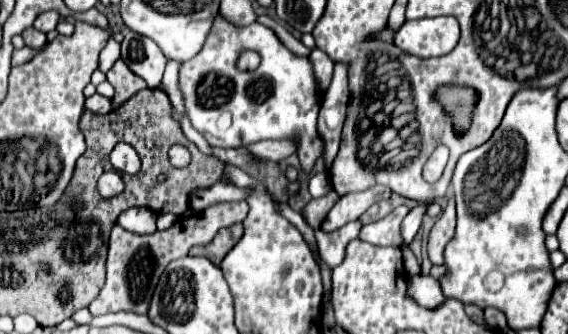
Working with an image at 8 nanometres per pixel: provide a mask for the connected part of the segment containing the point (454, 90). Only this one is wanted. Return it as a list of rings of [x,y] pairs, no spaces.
[[[439,85],[437,99],[445,113],[453,119],[453,133],[463,135],[471,125],[471,113],[479,101],[479,93],[463,85]]]

